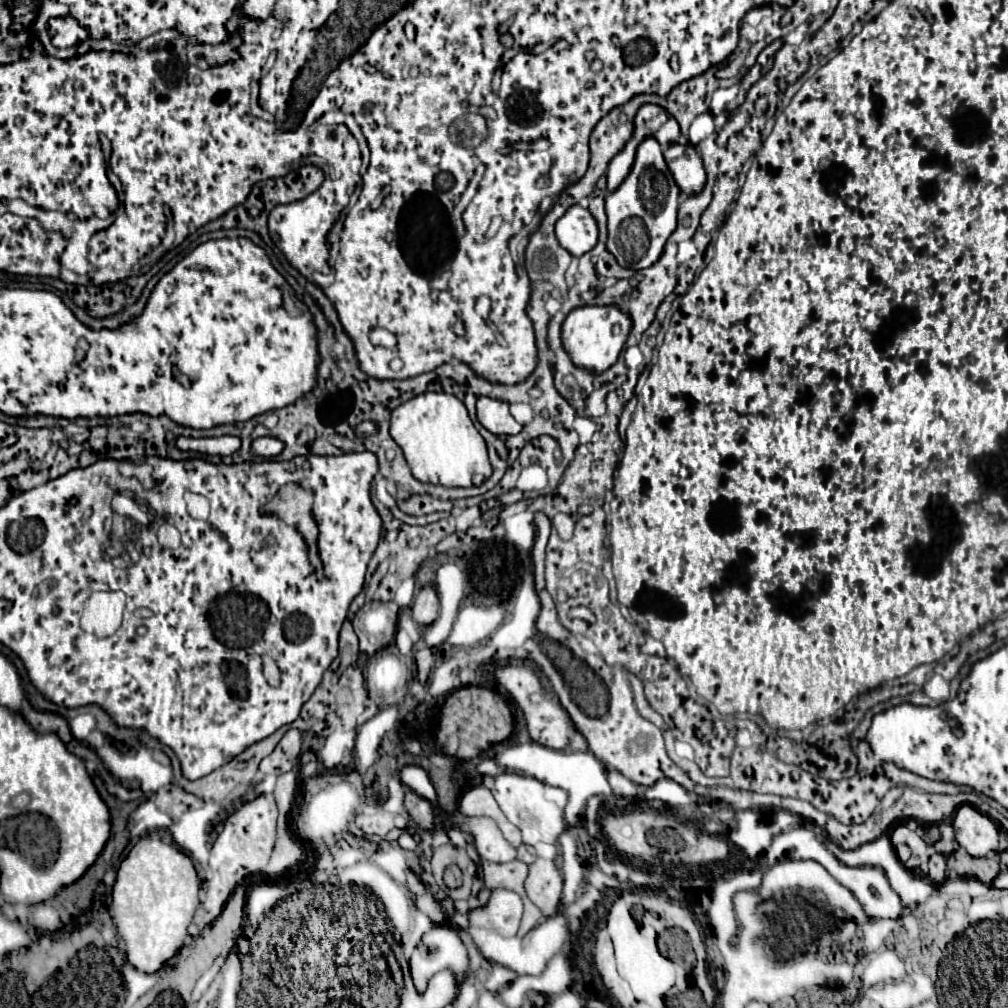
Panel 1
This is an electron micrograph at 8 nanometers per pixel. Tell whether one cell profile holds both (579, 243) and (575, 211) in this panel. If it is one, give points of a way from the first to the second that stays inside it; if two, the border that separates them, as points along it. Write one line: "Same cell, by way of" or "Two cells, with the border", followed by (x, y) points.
Same cell, by way of (579, 232), (575, 223)

